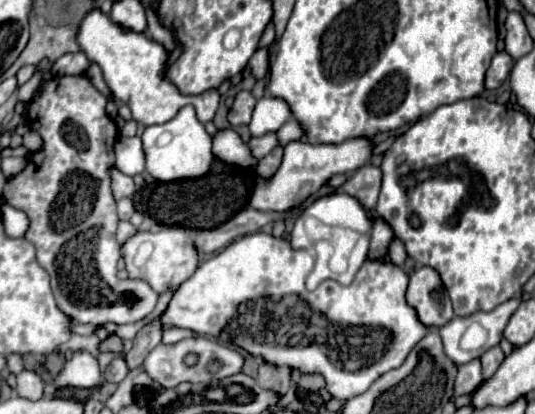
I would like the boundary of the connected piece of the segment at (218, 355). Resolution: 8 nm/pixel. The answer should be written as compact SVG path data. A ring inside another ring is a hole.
M201 335L181 339L181 341L173 343L173 345L159 343L155 349L149 351L149 355L143 361L149 377L159 381L165 389L177 387L179 383L185 383L185 381L209 383L213 379L225 379L229 375L241 373L243 363L245 363L245 357L239 351L227 349L227 347L219 345L217 341L211 341L207 337L201 337Z

